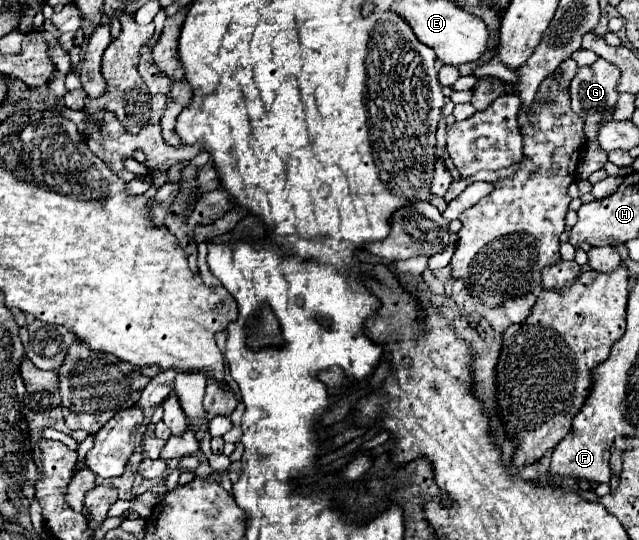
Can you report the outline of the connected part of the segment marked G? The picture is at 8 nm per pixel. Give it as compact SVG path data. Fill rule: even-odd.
M598 58L594 64L578 68L570 84L570 104L578 116L584 116L584 136L588 136L588 142L596 140L596 134L602 128L602 124L612 122L614 106L618 100L618 92L616 92L618 80L620 80L620 70L614 64L608 64L608 60Z

